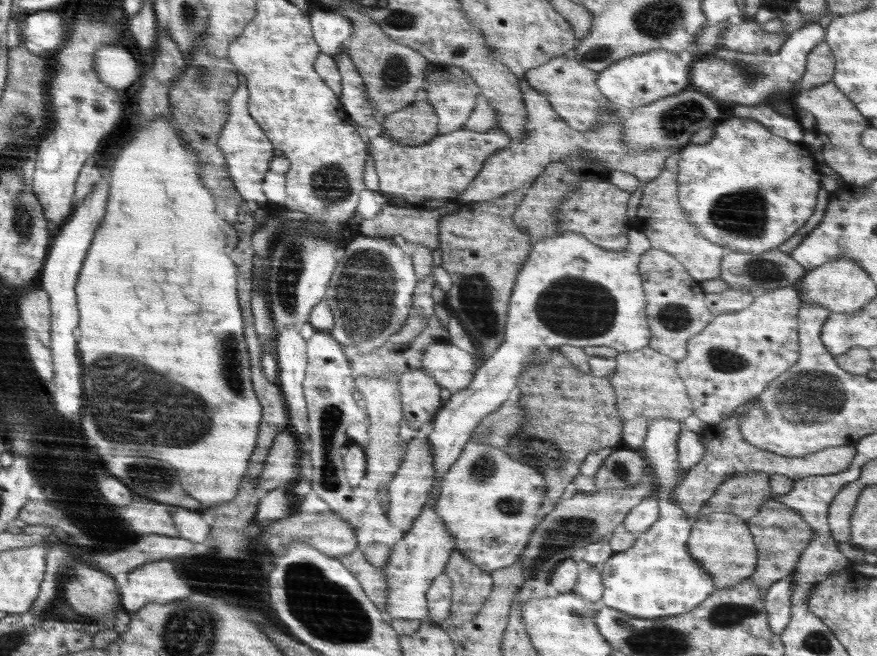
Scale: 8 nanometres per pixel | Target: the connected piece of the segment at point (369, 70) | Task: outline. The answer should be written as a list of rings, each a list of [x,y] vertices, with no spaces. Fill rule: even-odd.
[[[338,8],[338,12],[344,18],[350,14],[354,29],[341,50],[354,62],[364,82],[366,98],[374,108],[377,118],[382,114],[391,115],[416,102],[416,94],[424,84],[424,72],[428,69],[428,60],[412,48],[391,40],[376,22],[372,22],[370,16],[362,14],[357,9],[349,11],[347,8]]]

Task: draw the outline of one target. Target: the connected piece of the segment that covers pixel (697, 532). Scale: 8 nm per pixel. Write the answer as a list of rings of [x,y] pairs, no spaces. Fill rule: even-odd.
[[[716,512],[708,515],[698,516],[692,521],[691,533],[687,540],[688,554],[708,572],[708,576],[714,582],[715,590],[734,588],[736,584],[752,576],[757,566],[757,548],[753,535],[748,529],[748,524],[736,519],[734,514]],[[710,550],[722,550],[722,552],[710,552]]]

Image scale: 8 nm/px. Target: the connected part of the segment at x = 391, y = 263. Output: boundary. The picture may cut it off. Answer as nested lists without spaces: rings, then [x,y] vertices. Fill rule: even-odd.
[[[358,235],[358,238],[354,238],[344,247],[344,256],[334,269],[324,299],[334,316],[334,326],[329,334],[342,346],[349,361],[360,354],[372,354],[376,348],[387,342],[394,332],[398,332],[404,326],[413,308],[412,294],[416,284],[417,278],[411,256],[390,238]]]

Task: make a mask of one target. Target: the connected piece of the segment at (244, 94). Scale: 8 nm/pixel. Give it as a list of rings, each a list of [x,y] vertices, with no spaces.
[[[244,84],[236,87],[234,94],[228,97],[228,117],[224,123],[220,135],[218,135],[218,150],[224,154],[230,178],[236,186],[238,195],[249,204],[258,204],[262,207],[267,203],[263,192],[264,176],[270,168],[274,154],[274,145],[262,132],[262,128],[254,122],[254,118],[248,114],[248,88]]]

